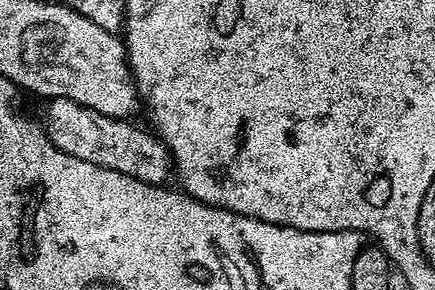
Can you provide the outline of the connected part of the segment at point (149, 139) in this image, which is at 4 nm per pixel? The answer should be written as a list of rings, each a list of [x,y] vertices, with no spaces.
[[[65,97],[52,99],[46,106],[45,130],[49,141],[53,141],[53,145],[63,153],[69,153],[69,157],[81,157],[81,161],[137,177],[137,181],[152,185],[166,184],[167,178],[172,178],[171,151],[150,130],[142,131],[126,119],[105,117],[105,113],[77,105],[77,101]]]

